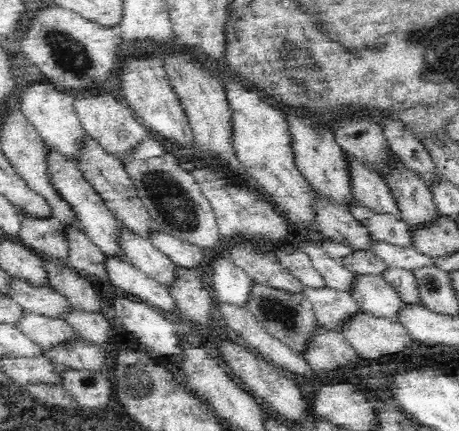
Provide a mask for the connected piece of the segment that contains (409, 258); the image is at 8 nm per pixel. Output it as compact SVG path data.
M375 241L377 255L389 266L389 268L400 269L414 273L430 267L438 267L436 261L430 257L420 254L415 247L398 248L392 244L378 243Z

